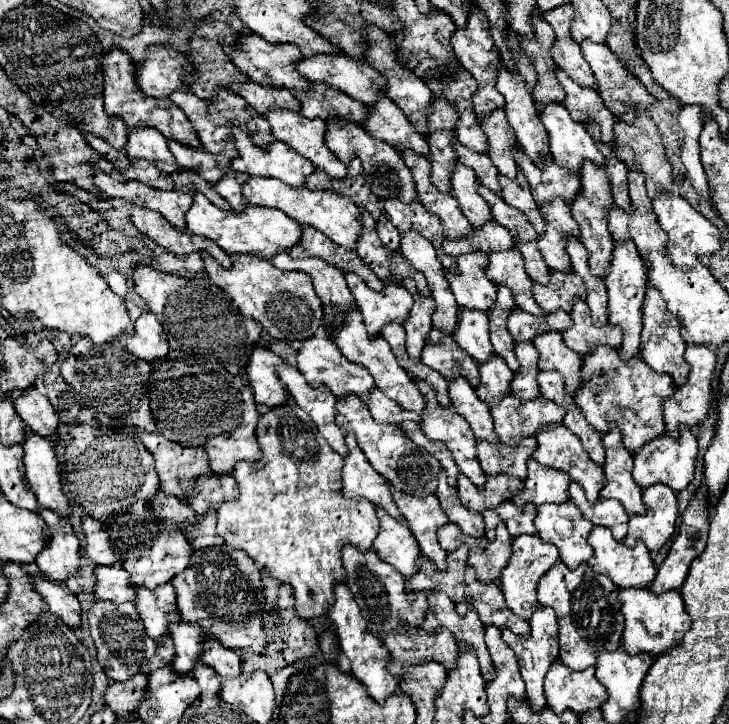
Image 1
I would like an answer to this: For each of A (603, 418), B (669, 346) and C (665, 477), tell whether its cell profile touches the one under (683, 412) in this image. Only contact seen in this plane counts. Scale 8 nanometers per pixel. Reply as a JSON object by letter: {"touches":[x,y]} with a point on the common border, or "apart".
{"A":{"touches":[662,409]},"B":{"touches":[688,365]},"C":{"touches":[679,433]}}

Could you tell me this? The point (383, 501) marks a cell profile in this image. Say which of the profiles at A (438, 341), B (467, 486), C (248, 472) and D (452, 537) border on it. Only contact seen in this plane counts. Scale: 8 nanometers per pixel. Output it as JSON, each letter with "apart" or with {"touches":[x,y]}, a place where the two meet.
{"A":"apart","B":"apart","C":{"touches":[345,495]},"D":"apart"}

